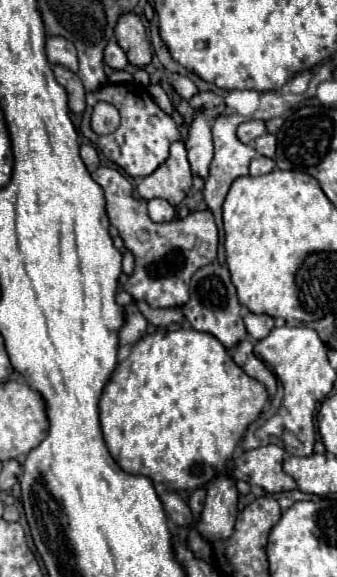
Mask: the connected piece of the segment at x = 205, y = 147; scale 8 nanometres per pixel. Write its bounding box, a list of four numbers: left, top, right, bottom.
[185,111,213,179]

